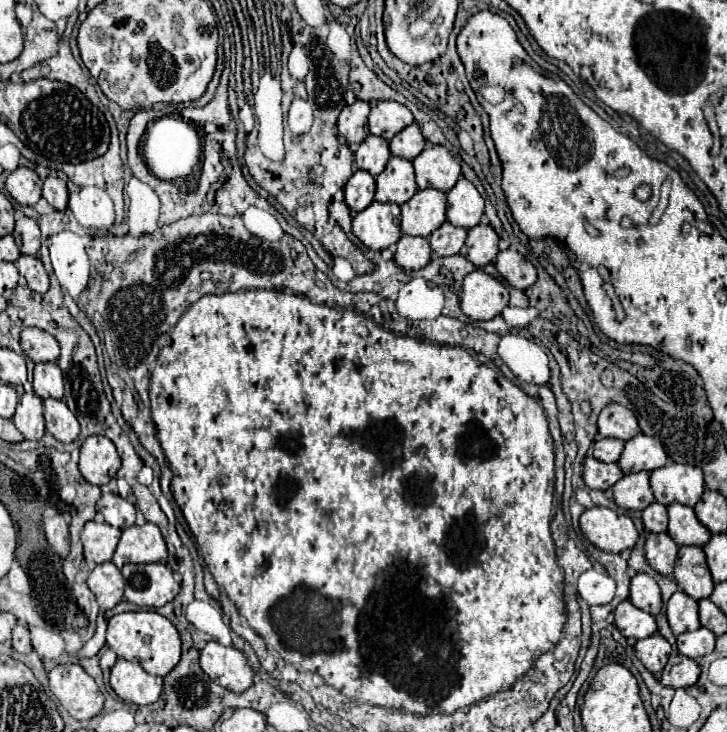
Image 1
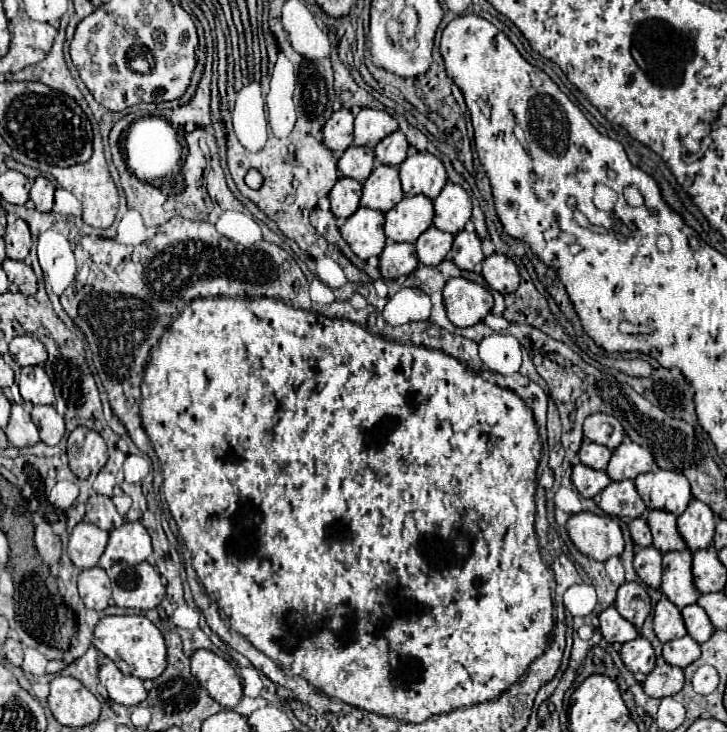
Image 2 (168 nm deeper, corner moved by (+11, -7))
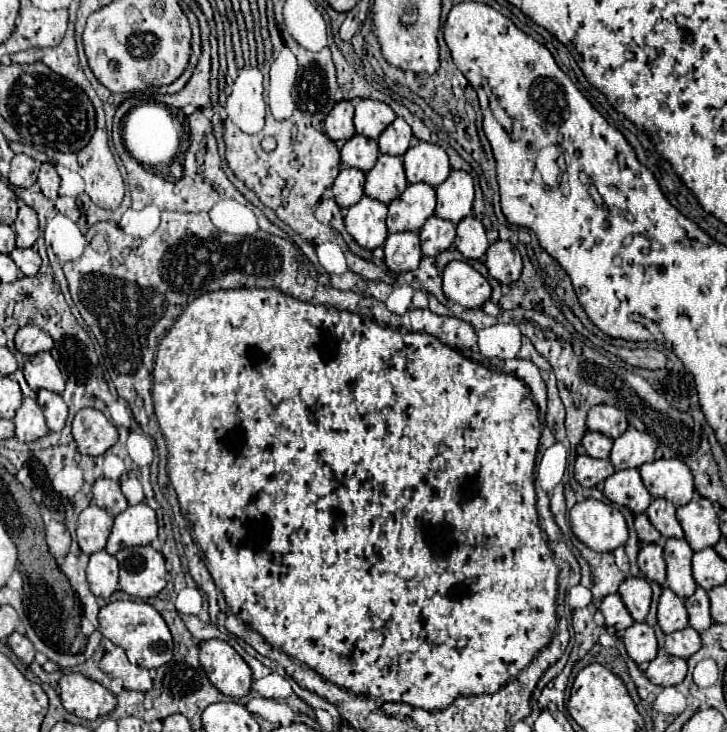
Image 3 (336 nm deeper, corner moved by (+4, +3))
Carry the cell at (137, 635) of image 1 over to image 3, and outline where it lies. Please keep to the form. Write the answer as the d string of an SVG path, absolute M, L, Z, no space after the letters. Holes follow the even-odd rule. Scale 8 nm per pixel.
M112 601L106 603L98 613L98 631L110 639L114 645L122 647L130 659L130 663L138 663L146 669L158 669L172 659L172 635L162 619L162 615L148 605L146 601Z

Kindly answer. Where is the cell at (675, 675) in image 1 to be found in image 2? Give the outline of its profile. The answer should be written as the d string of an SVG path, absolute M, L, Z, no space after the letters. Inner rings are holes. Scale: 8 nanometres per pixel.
M663 659L657 661L655 669L647 675L643 689L649 697L669 697L675 695L683 689L685 683L685 675L681 667L673 667L669 663L665 663Z

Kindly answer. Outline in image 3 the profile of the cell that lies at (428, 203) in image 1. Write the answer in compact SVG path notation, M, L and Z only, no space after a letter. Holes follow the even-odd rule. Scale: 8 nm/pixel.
M408 185L406 191L388 205L386 227L390 233L418 231L434 213L436 191L432 185Z

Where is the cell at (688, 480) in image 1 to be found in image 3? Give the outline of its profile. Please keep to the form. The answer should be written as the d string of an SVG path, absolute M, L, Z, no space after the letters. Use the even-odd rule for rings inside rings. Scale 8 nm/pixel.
M658 459L640 467L642 483L652 497L664 497L682 507L694 495L694 479L686 463L678 459Z

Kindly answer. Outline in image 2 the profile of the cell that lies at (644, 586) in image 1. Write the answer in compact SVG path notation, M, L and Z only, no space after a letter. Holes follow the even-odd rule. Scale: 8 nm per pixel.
M623 583L617 591L615 609L637 629L641 629L643 621L651 611L651 601L645 587L639 583Z

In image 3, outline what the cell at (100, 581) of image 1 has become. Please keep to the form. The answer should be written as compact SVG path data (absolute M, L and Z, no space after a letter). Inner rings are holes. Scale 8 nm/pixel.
M100 551L90 555L90 563L86 567L86 577L90 591L96 597L108 599L118 589L118 561L114 555Z

